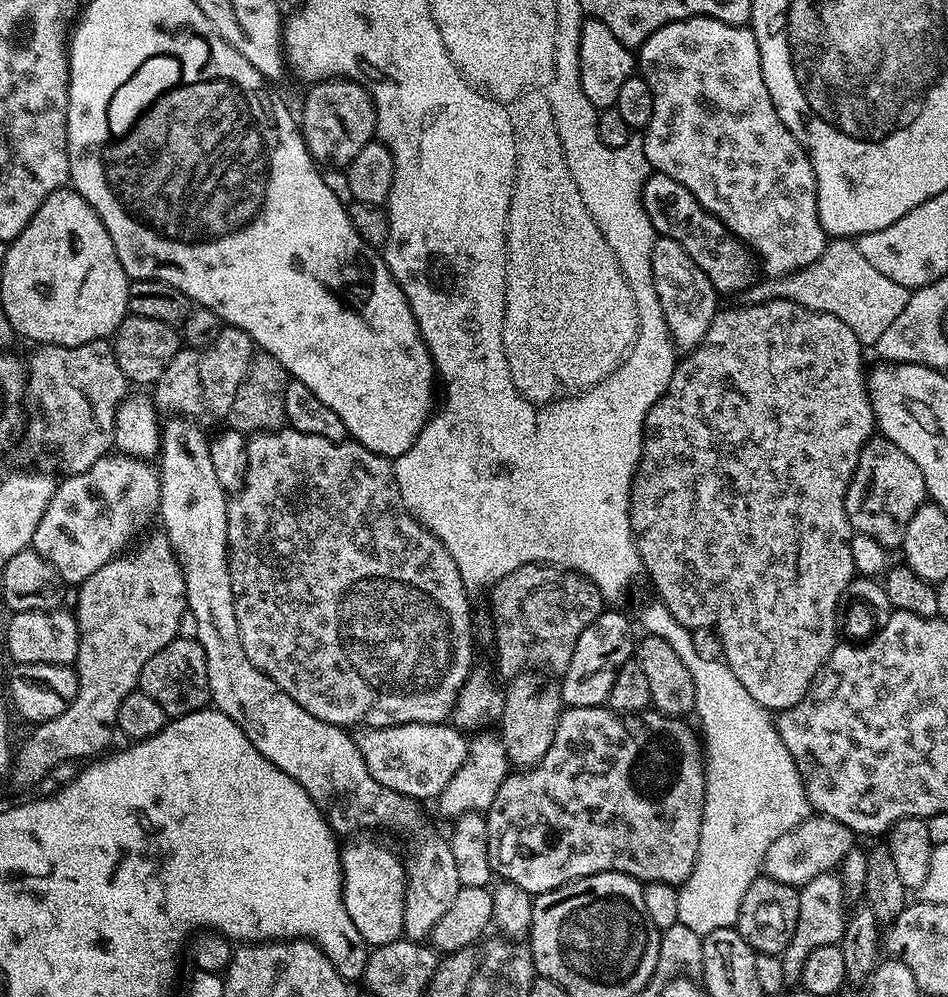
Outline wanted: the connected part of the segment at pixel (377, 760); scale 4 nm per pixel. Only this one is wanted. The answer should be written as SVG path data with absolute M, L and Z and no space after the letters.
M410 722L385 728L365 728L355 733L354 739L366 762L366 770L374 774L378 783L407 796L413 802L435 801L440 792L446 790L446 782L450 782L450 778L454 778L454 774L458 774L466 762L470 743L465 733L448 722Z

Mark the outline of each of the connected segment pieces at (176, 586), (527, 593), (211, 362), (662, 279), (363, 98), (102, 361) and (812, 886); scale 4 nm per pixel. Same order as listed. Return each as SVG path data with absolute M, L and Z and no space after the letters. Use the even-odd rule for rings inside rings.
M163 534L152 536L133 556L128 555L124 554L110 561L106 566L102 566L102 570L94 570L94 574L90 574L90 578L86 578L86 582L78 586L77 592L80 593L76 596L76 608L74 607L80 635L78 658L74 665L78 678L78 694L65 712L58 714L58 718L35 725L31 729L32 737L15 753L10 780L20 788L35 789L39 781L50 776L54 766L63 760L84 762L107 753L112 732L117 731L116 719L118 706L122 706L122 698L137 691L139 676L146 662L171 640L181 635L180 623L186 620L188 612L186 582L184 571L180 568L176 552L172 549L167 536Z
M546 564L522 566L491 585L490 592L492 628L496 631L496 664L505 678L543 669L543 664L548 664L549 673L563 674L566 666L570 666L570 654L574 654L578 634L606 608L594 582L578 572Z
M231 326L221 331L220 337L202 349L185 347L166 366L162 378L154 385L154 403L161 413L172 412L176 418L199 418L201 421L214 419L223 421L232 408L234 394L246 378L252 365L254 345L252 339L241 328Z
M661 236L654 242L652 251L652 269L654 270L654 290L658 290L658 298L662 302L662 314L666 314L666 324L672 335L672 342L681 353L687 354L698 347L702 338L706 338L706 330L710 330L710 322L714 322L718 305L718 293L715 286L702 274L698 262L674 242L674 238Z
M347 78L313 84L304 96L304 109L298 112L298 127L304 134L308 152L317 165L347 166L376 136L376 107L367 88Z
M108 340L86 342L73 348L45 344L35 351L26 360L26 436L28 432L34 447L56 452L67 475L82 474L113 451L116 415L121 402L129 395L130 381L122 374L122 366L118 366L118 358L114 358L114 350Z
M835 871L818 874L810 882L806 882L799 889L798 900L798 926L794 926L794 938L790 938L790 946L782 954L784 961L784 973L789 981L799 981L802 974L802 966L806 966L806 958L814 954L820 946L839 944L844 937L844 925L846 923L846 911L844 912L844 894L846 887L843 879Z

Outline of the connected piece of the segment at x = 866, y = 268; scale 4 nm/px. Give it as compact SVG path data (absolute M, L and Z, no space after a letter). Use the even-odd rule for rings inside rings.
M836 238L810 266L790 275L765 277L735 293L739 307L760 305L764 301L786 300L818 313L834 314L854 330L862 346L874 346L891 322L898 318L911 296L911 291L893 282L877 269L858 250L850 238Z

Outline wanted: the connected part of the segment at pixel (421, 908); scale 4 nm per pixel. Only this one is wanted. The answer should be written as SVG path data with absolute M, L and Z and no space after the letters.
M444 836L422 841L413 850L412 861L407 861L406 871L408 889L404 899L404 936L410 940L424 942L431 937L438 920L450 910L461 888L457 863L454 862L449 841Z

